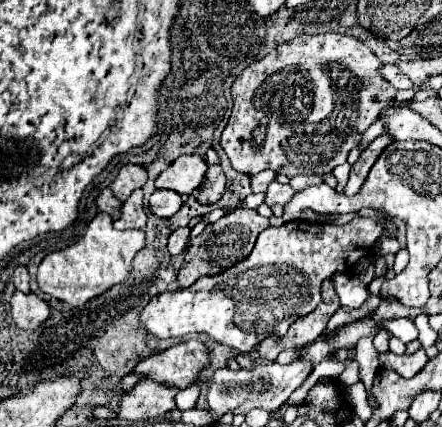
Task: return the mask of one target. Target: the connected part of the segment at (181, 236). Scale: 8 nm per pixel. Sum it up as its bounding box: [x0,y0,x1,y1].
[168,227,190,255]

